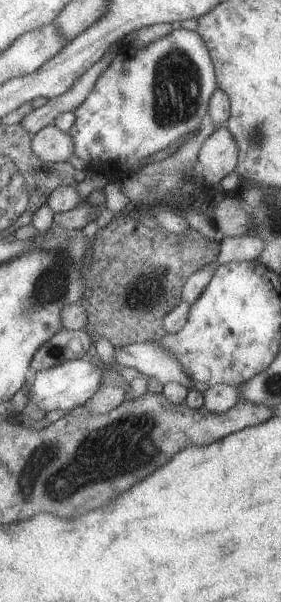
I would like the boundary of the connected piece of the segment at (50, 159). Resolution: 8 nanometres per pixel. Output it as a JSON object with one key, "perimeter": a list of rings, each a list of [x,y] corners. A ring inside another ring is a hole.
{"perimeter":[[[49,125],[34,135],[33,152],[47,164],[69,161],[76,154],[75,142],[71,133],[65,134],[57,126]]]}

